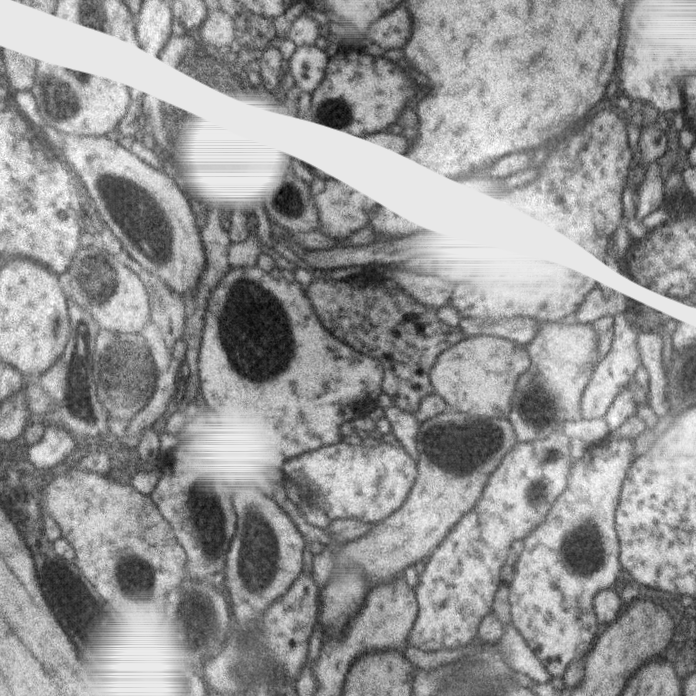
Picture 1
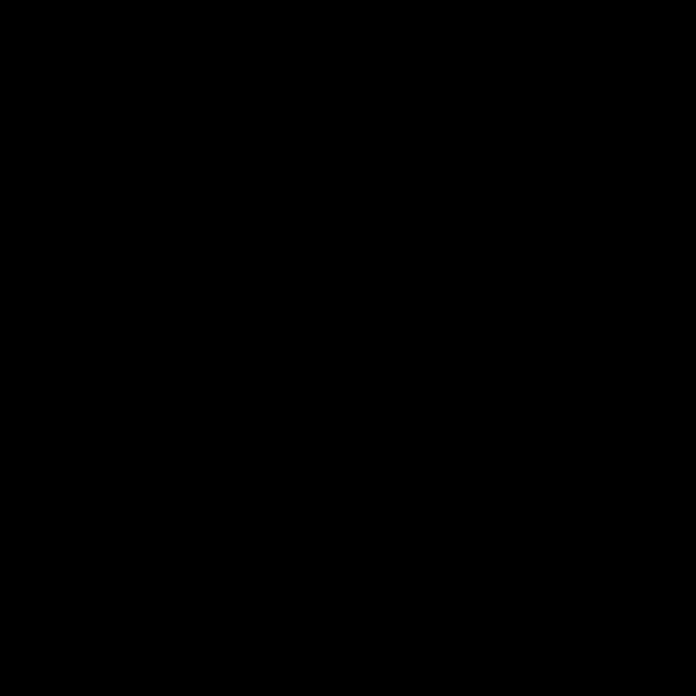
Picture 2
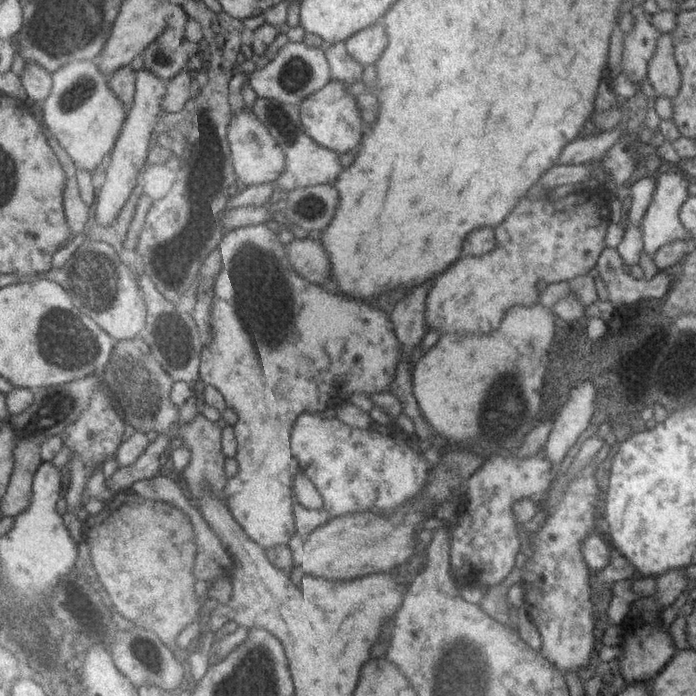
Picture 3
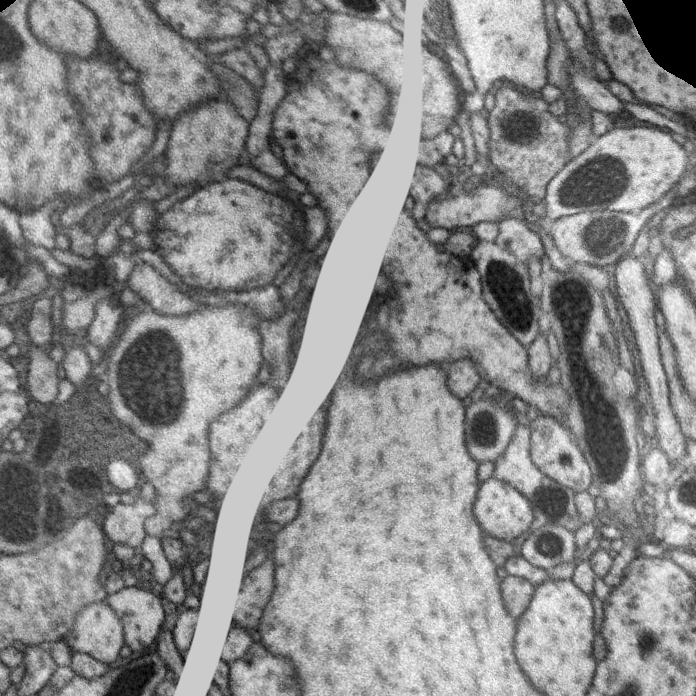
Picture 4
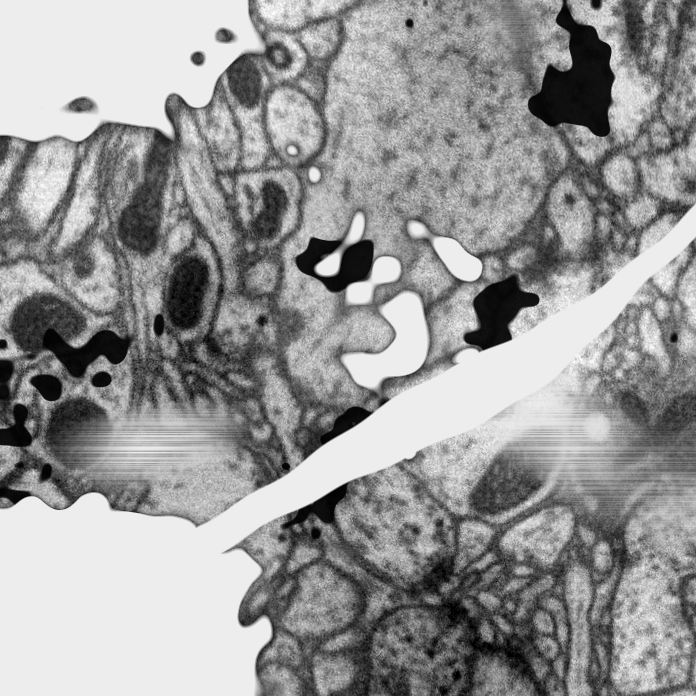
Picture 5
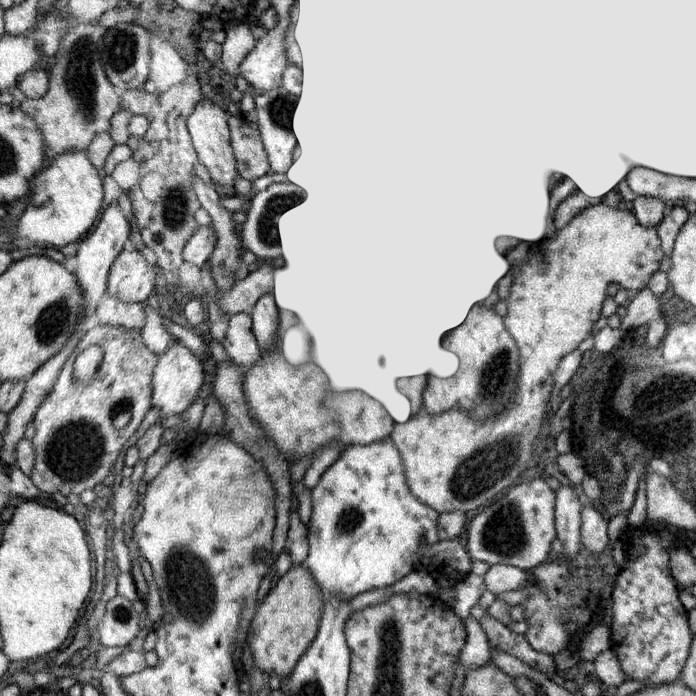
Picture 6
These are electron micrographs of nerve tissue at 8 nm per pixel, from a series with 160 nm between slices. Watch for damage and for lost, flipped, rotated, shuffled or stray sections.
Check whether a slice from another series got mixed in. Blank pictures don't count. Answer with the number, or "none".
none

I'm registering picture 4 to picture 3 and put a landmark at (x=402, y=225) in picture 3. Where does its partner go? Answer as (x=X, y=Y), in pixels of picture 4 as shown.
(x=386, y=476)

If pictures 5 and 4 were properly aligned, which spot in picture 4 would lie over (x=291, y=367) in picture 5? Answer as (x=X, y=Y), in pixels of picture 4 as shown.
(x=399, y=300)

